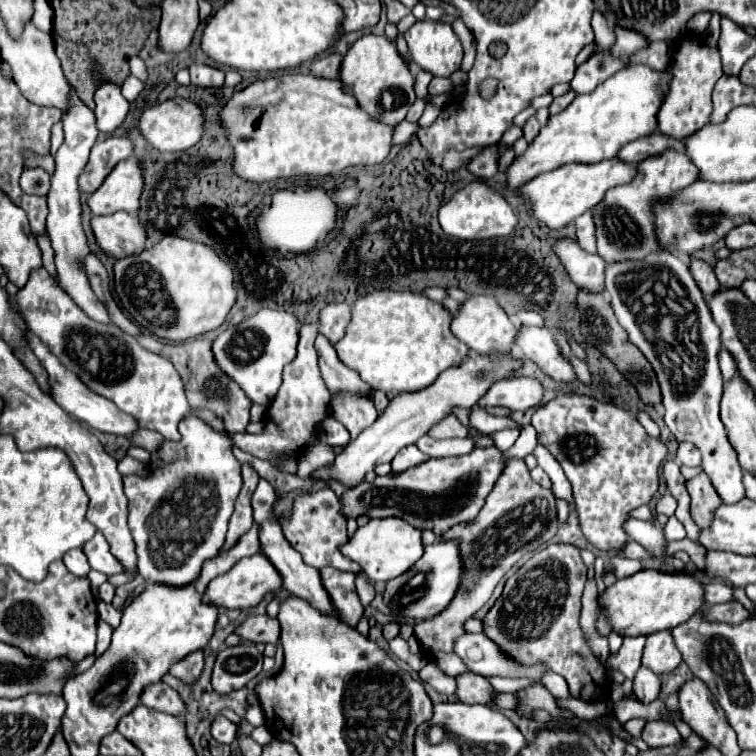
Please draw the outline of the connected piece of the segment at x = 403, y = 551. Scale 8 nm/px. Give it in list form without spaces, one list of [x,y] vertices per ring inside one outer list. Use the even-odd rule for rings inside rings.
[[[371,518],[365,526],[359,526],[357,532],[341,546],[341,554],[361,566],[373,582],[389,582],[409,570],[421,558],[421,530],[409,526],[409,522],[401,518]]]

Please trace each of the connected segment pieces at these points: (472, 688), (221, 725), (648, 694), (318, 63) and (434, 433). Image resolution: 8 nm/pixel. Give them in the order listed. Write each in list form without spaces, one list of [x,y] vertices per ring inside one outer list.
[[[463,674],[457,678],[457,684],[457,698],[467,704],[487,704],[495,694],[491,684],[477,674]]]
[[[217,716],[211,724],[211,736],[217,738],[219,744],[233,744],[237,736],[237,724],[227,720],[225,716]]]
[[[639,666],[639,670],[633,676],[633,692],[637,694],[637,698],[643,704],[651,704],[653,700],[657,700],[661,690],[661,680],[657,674],[653,674],[653,670],[649,670],[647,666]]]
[[[327,54],[323,58],[317,58],[311,62],[311,74],[323,76],[323,78],[339,78],[339,68],[341,68],[341,54]]]
[[[449,416],[445,418],[445,422],[441,422],[441,426],[433,426],[433,430],[429,430],[431,438],[465,438],[467,436],[467,428],[463,428],[463,424],[457,420],[457,416]]]

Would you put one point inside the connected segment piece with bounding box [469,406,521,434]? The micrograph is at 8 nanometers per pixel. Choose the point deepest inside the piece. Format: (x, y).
(484, 422)

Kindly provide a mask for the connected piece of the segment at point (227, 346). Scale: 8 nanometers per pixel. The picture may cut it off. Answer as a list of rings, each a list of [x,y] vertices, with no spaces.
[[[259,310],[241,324],[229,326],[213,340],[213,360],[229,380],[239,384],[253,404],[269,404],[281,386],[283,366],[295,358],[297,330],[297,318],[291,312]]]

